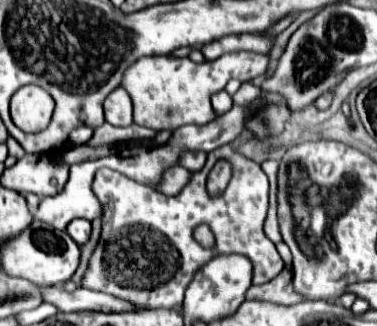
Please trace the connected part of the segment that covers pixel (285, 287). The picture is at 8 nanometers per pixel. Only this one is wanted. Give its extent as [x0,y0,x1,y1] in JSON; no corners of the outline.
[245,265,303,305]

